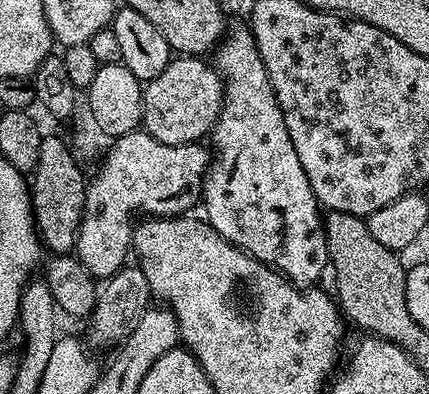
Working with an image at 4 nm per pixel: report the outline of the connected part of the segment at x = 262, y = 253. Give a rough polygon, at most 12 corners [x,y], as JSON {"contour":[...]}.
{"contour":[[247,23],[214,49],[202,189],[222,238],[311,289],[322,208]]}

